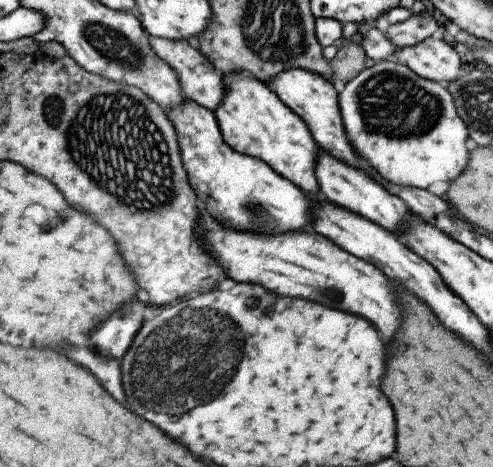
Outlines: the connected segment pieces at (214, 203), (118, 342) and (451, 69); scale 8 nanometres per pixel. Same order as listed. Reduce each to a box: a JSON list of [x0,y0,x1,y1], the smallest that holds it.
[[168,99,312,232],[90,302,144,360],[394,37,464,85]]

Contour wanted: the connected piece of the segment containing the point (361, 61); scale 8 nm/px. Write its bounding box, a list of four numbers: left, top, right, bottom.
[329,38,368,83]

